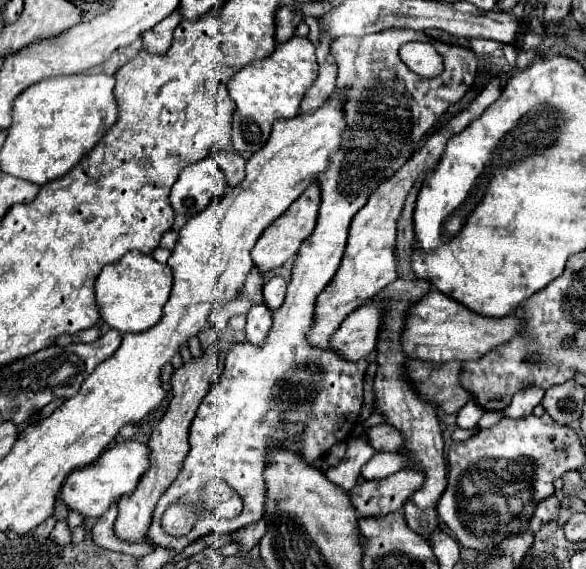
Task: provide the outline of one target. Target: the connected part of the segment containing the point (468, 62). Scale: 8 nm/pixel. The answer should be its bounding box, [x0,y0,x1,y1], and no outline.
[147,28,477,552]

